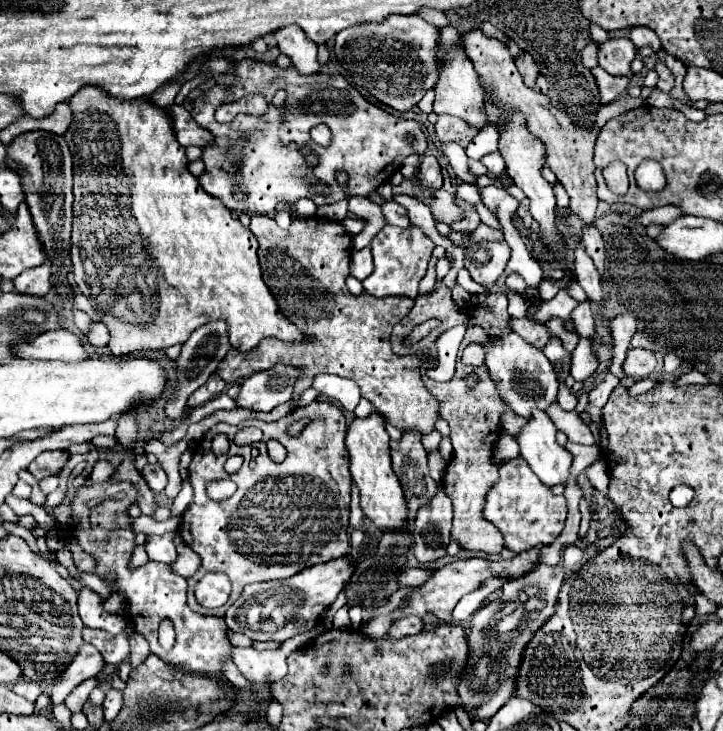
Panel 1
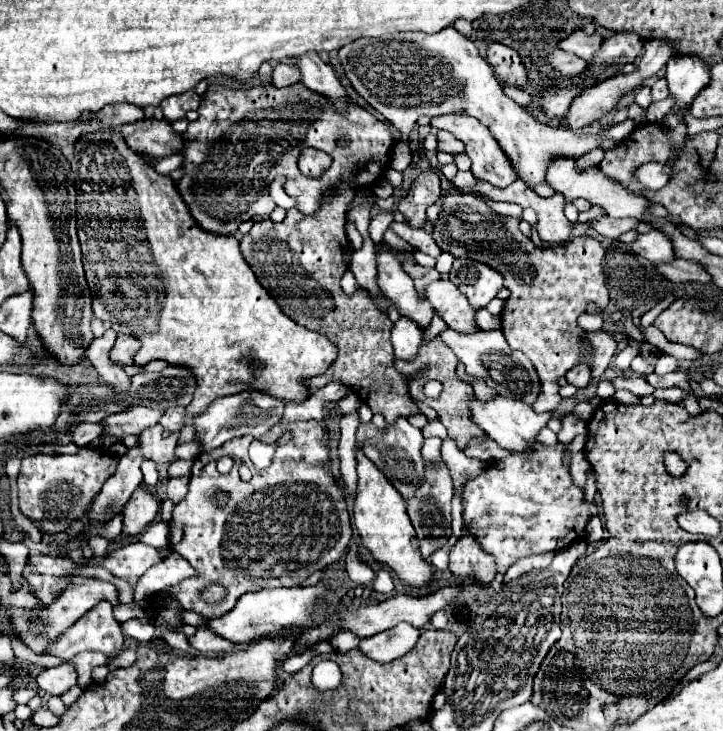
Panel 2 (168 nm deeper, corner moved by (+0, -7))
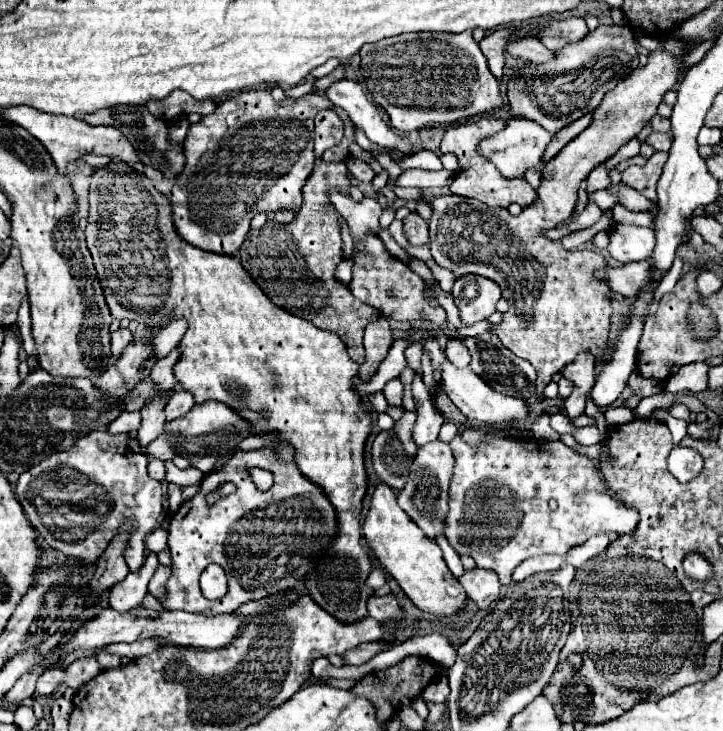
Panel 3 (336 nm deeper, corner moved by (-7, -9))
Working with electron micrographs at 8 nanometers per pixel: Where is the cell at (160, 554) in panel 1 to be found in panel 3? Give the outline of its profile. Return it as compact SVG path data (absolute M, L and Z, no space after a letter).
M96 430L88 436L78 438L68 450L56 452L44 458L40 464L20 474L16 484L16 496L22 504L28 520L46 540L46 544L68 558L78 560L84 566L94 566L96 560L104 554L108 544L120 534L124 522L130 522L132 534L126 542L124 560L130 572L138 572L144 564L144 520L160 520L162 508L162 484L152 480L146 472L148 458L134 452L130 446L128 434L110 434L106 430Z

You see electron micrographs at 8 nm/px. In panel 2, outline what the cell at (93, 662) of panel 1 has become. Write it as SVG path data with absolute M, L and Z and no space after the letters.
M63 662L55 668L47 668L37 676L37 684L49 696L61 696L77 684L77 670L71 662Z

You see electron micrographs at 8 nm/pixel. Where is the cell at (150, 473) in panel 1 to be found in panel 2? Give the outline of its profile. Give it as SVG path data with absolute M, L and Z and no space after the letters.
M141 482L123 508L123 524L125 524L123 536L141 534L157 518L157 512L159 512L157 496L153 492L149 492L145 488L145 484Z

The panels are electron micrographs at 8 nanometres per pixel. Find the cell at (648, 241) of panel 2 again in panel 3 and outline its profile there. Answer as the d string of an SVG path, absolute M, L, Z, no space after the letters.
M614 224L608 230L608 236L610 236L610 244L606 250L620 264L648 260L648 256L652 254L652 248L656 244L652 228Z

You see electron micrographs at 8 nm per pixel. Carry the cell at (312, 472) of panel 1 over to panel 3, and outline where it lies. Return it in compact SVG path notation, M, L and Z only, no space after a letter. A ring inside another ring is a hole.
M278 446L276 450L262 448L254 452L238 452L220 470L204 476L204 480L200 482L202 490L192 500L182 502L178 512L172 516L170 530L168 530L168 546L172 554L172 574L164 584L166 596L158 600L164 606L164 610L174 610L174 612L182 610L182 612L204 614L204 616L206 614L208 616L210 614L228 614L250 600L260 600L260 598L280 594L280 592L294 588L318 564L322 552L328 548L328 544L336 536L336 528L338 528L336 512L332 504L328 502L328 498L320 492L320 488L316 488L316 484L300 476L290 456L292 456L292 448L288 446ZM250 468L262 468L262 470L272 472L274 476L272 488L266 492L258 490L248 474ZM226 482L236 484L236 492L226 498L216 500L214 504L208 504L206 494L216 492ZM212 562L218 562L226 570L226 576L228 576L228 594L218 600L206 600L198 586L198 578L202 570Z

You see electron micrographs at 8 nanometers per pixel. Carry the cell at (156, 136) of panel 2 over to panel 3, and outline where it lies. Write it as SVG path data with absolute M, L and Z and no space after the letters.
M12 106L12 108L4 110L4 116L8 116L8 120L20 124L22 128L26 128L34 138L38 138L44 144L48 154L52 154L52 160L54 160L58 172L64 172L68 162L78 160L86 154L112 156L112 158L118 158L122 162L138 162L140 160L138 152L132 148L132 144L128 144L128 140L124 140L124 136L120 136L120 132L116 132L116 128L90 126L78 118L54 116L54 114L46 114L46 112L28 108L28 106Z

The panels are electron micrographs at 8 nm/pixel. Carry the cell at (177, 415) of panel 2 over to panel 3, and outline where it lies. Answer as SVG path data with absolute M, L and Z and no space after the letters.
M204 402L204 404L194 404L194 408L172 422L164 424L164 434L160 434L156 440L152 440L152 444L148 444L146 448L140 448L140 452L144 456L152 456L158 458L162 462L172 460L174 456L184 456L194 468L198 468L200 472L210 472L210 466L224 456L230 448L234 448L242 438L252 436L252 432L248 432L248 424L244 424L240 420L240 416L236 416L236 412L232 412L232 408L228 408L226 404L220 402Z

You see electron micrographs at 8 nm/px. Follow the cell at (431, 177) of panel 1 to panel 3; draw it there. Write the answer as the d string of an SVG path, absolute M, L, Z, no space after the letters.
M408 214L404 218L404 234L412 246L428 244L428 222L422 220L418 214Z

